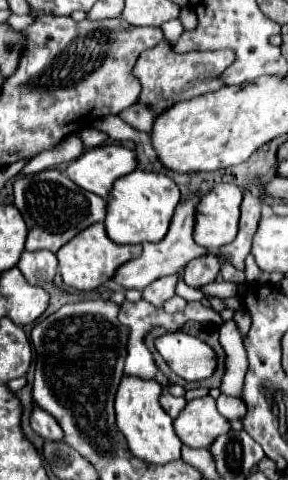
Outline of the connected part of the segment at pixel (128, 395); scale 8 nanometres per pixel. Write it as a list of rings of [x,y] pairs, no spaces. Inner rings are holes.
[[[124,376],[116,392],[116,424],[128,440],[128,448],[134,456],[152,464],[166,464],[178,460],[182,448],[182,442],[174,430],[174,422],[160,404],[162,392],[164,386],[158,386],[158,382],[132,376]]]

